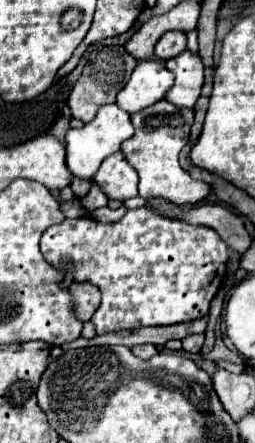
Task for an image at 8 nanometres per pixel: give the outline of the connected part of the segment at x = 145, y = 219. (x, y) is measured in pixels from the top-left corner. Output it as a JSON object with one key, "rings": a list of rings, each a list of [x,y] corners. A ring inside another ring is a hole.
{"rings":[[[145,206],[127,210],[125,216],[113,224],[103,224],[95,218],[65,218],[61,224],[49,226],[41,236],[41,252],[55,270],[63,276],[71,274],[75,282],[91,282],[101,290],[101,306],[91,318],[97,334],[135,330],[141,326],[167,326],[205,316],[209,312],[209,302],[225,280],[227,250],[229,246],[209,226],[159,218],[159,214],[151,214]]]}

